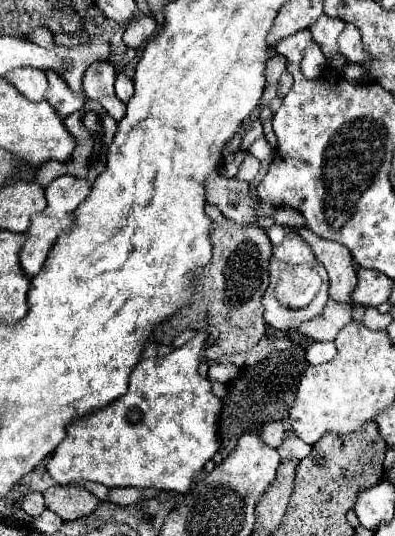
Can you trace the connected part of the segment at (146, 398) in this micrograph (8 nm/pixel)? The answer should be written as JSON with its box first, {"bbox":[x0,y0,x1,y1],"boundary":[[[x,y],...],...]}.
{"bbox":[47,329,221,492],"boundary":[[[203,329],[181,348],[175,348],[163,358],[141,360],[131,376],[129,390],[125,396],[117,398],[109,406],[87,414],[85,418],[75,420],[67,426],[65,440],[55,448],[53,456],[47,462],[47,470],[57,484],[75,484],[81,480],[91,480],[105,484],[109,488],[117,486],[135,486],[135,488],[161,488],[173,492],[187,492],[193,480],[193,474],[203,468],[207,460],[219,450],[217,438],[217,420],[221,414],[221,400],[211,392],[211,382],[199,376],[197,368],[201,364],[199,356],[205,349],[209,337]]]}

